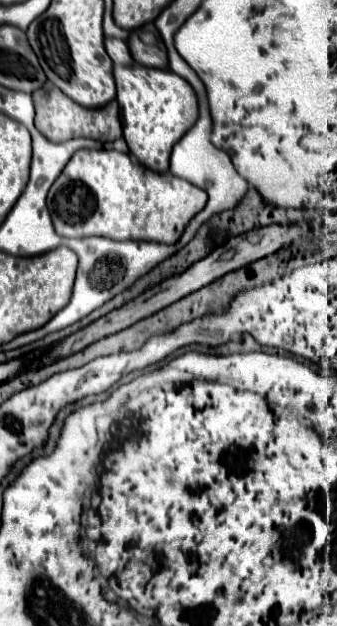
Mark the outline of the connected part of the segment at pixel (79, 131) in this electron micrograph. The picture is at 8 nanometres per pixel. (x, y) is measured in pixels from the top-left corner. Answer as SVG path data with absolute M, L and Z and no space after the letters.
M47 81L39 91L33 91L33 105L35 105L35 127L49 141L63 143L73 137L89 137L107 143L121 137L121 111L117 101L107 103L103 109L87 109L71 101L67 95L63 95L63 91L59 91L53 83Z

